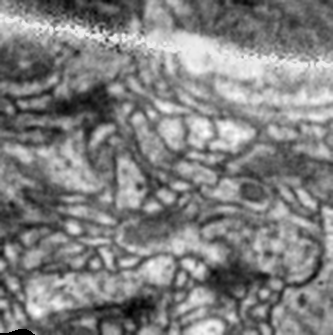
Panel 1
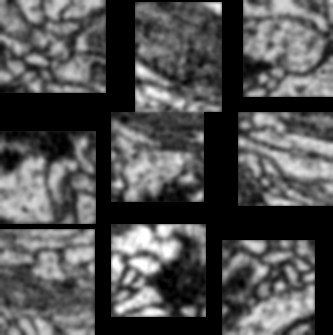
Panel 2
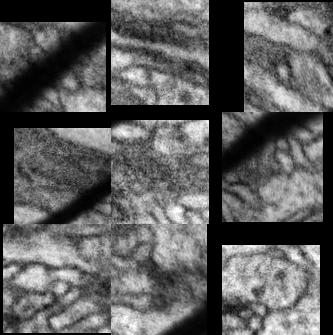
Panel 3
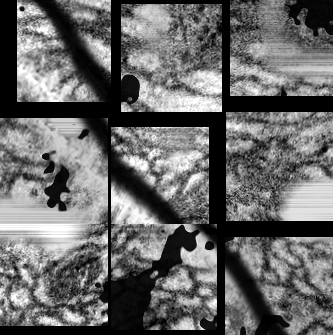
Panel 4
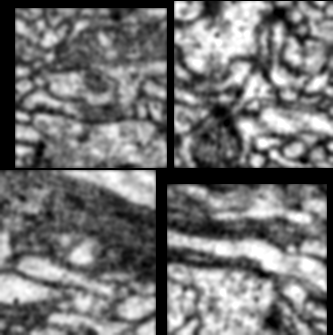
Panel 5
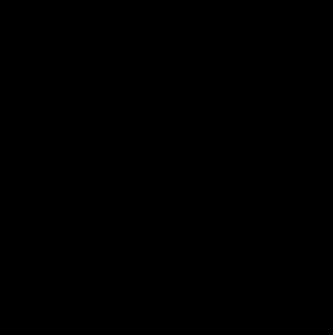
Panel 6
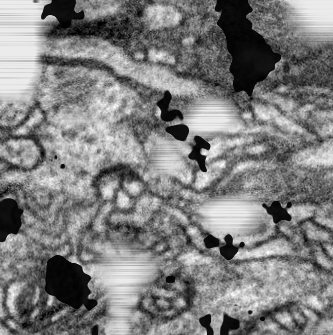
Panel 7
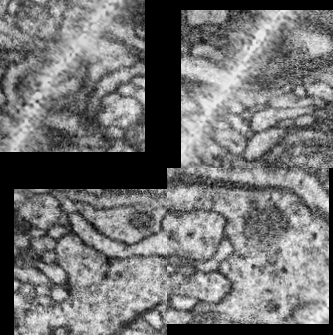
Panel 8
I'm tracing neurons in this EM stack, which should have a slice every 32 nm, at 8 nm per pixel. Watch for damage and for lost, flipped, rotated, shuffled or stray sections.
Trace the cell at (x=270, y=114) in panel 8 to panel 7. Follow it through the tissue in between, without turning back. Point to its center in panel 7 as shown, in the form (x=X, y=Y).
(x=216, y=146)

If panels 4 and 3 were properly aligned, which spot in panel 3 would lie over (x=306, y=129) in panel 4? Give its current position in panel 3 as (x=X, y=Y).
(x=191, y=124)

